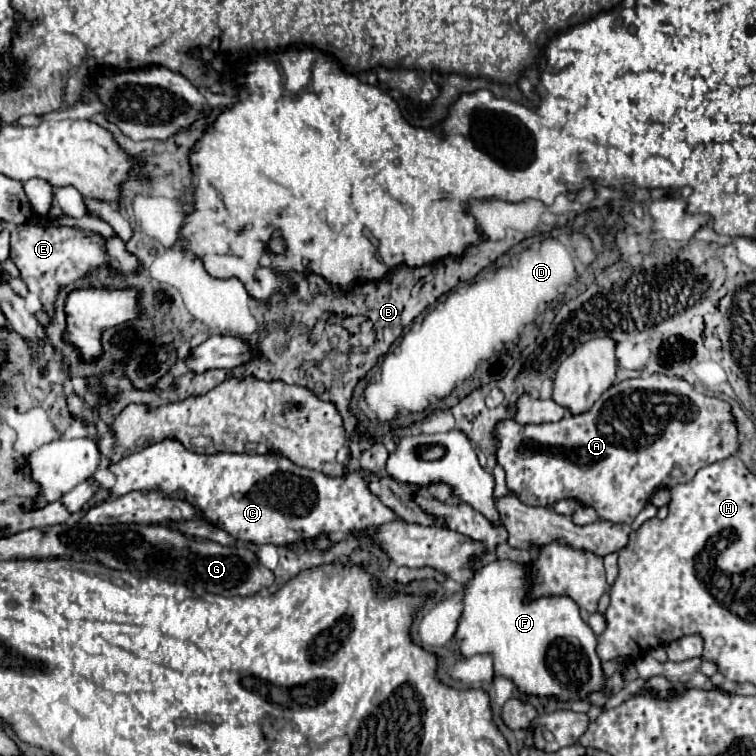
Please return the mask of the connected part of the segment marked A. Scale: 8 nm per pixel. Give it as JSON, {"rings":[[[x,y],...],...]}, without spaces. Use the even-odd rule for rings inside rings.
{"rings":[[[653,373],[611,385],[589,411],[567,415],[557,423],[519,425],[505,419],[495,425],[497,465],[505,471],[507,489],[527,505],[551,507],[559,499],[577,499],[597,511],[601,519],[631,525],[659,487],[689,481],[701,467],[737,453],[737,427],[727,401],[697,391],[681,377]]]}

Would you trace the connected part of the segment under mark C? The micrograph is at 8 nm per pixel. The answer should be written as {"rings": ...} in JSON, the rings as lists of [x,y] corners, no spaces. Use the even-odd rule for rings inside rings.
{"rings":[[[167,437],[113,463],[111,473],[117,479],[115,487],[111,487],[113,497],[121,497],[129,491],[163,491],[165,495],[171,495],[171,499],[187,499],[187,503],[199,511],[201,519],[215,523],[215,527],[223,527],[229,535],[235,535],[235,539],[243,539],[255,545],[271,543],[275,547],[289,547],[293,545],[293,531],[305,531],[305,523],[319,523],[321,527],[371,527],[395,519],[395,513],[369,491],[367,483],[353,467],[349,466],[347,477],[337,479],[313,469],[299,467],[287,457],[275,453],[197,455],[187,451],[179,439]]]}

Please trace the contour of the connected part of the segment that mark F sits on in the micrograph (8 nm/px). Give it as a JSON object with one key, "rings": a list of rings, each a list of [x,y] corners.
{"rings":[[[493,561],[485,567],[479,569],[479,573],[475,573],[475,577],[469,581],[465,593],[463,593],[463,615],[461,615],[461,621],[459,621],[459,627],[457,627],[457,633],[455,633],[455,639],[461,639],[461,655],[463,657],[471,657],[475,653],[491,653],[493,655],[493,665],[495,665],[495,677],[509,677],[515,681],[515,685],[527,693],[527,695],[555,695],[557,699],[569,699],[569,695],[577,695],[581,699],[585,699],[587,693],[593,693],[591,695],[591,701],[595,705],[603,705],[605,703],[605,697],[601,693],[601,685],[605,681],[603,673],[601,673],[601,661],[595,653],[595,633],[591,631],[591,627],[581,619],[579,615],[579,607],[577,603],[567,597],[567,595],[551,595],[551,597],[537,597],[537,599],[529,599],[529,601],[523,601],[523,583],[529,583],[529,569],[525,565],[519,565],[519,563],[513,563],[513,561]]]}

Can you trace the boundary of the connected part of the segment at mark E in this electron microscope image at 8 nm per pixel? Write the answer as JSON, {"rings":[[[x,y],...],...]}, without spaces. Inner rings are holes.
{"rings":[[[11,227],[11,261],[21,271],[21,279],[29,287],[31,293],[39,295],[43,311],[53,317],[55,315],[55,301],[61,287],[75,283],[77,279],[85,277],[89,271],[97,267],[111,269],[111,259],[105,249],[105,239],[99,233],[85,231],[79,227]]]}

